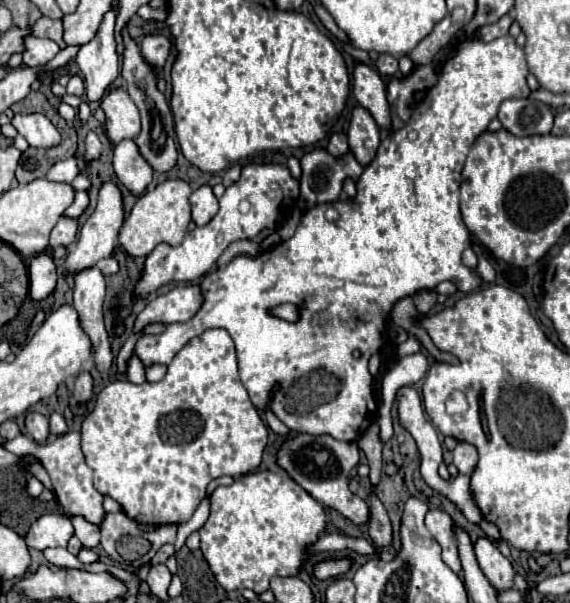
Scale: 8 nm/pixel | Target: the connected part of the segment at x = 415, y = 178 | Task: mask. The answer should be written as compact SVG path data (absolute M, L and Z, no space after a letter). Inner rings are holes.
M504 35L500 39L494 39L490 43L482 41L480 37L466 37L462 39L456 47L454 47L454 55L450 59L446 59L442 65L440 65L442 73L438 77L438 83L434 87L428 89L426 93L426 99L414 109L410 121L400 129L400 131L392 131L390 135L386 135L376 151L376 157L372 163L366 165L364 173L360 175L360 179L356 181L356 197L350 201L336 201L332 207L338 210L338 219L336 221L328 221L326 219L326 209L330 205L316 205L312 209L308 209L304 215L302 215L302 221L294 233L294 237L282 241L280 245L256 255L256 257L250 257L250 255L238 255L234 257L226 267L220 267L208 275L202 277L200 281L200 295L202 295L202 305L198 309L198 313L186 321L186 323L176 323L176 325L168 325L160 335L142 335L134 347L134 353L136 357L142 361L144 367L150 367L150 365L168 365L174 355L192 339L192 335L200 335L204 333L206 329L212 329L212 327L222 327L230 333L234 345L236 345L236 357L238 357L238 369L240 369L240 379L244 383L244 387L248 389L248 395L250 395L250 401L256 409L268 409L268 407L274 407L272 411L276 413L276 417L294 433L308 433L308 435L332 435L334 439L338 441L356 441L368 427L370 427L374 415L377 411L377 404L374 402L372 396L372 381L373 377L368 371L368 359L378 353L386 343L388 343L388 333L386 333L386 321L388 321L388 311L392 311L392 307L404 299L404 297L410 297L414 295L416 291L422 291L422 289L434 289L440 281L452 281L458 285L458 289L462 293L470 293L474 289L478 289L482 285L480 277L462 265L462 251L466 247L470 247L470 231L466 231L466 225L462 221L462 215L460 215L460 195L458 195L458 189L460 189L460 171L462 171L462 165L464 165L464 159L466 159L466 151L468 147L474 143L474 139L486 131L488 123L496 117L498 113L498 105L506 99L516 99L516 97L528 97L530 89L526 85L526 75L528 75L528 65L526 65L526 57L524 57L524 51L516 45L514 37L510 35ZM284 303L292 303L296 305L298 309L298 321L284 321L280 317L274 317L270 315L270 309L276 307L276 305L284 305ZM354 349L360 349L362 351L362 357L360 359L354 359L352 357L352 351ZM274 387L280 387L280 391L276 391L272 395L272 389Z

